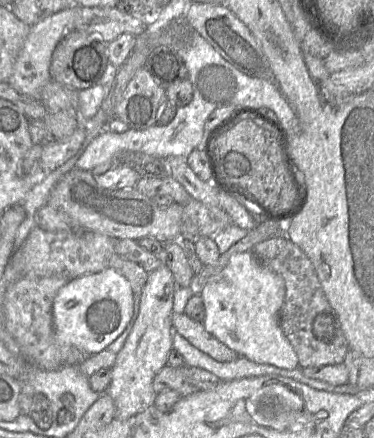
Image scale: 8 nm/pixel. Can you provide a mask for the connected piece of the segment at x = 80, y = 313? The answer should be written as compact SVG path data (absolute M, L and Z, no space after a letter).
M113 268L82 275L63 286L53 301L53 327L62 345L74 346L87 355L100 353L119 337L134 312L134 293L129 281Z

